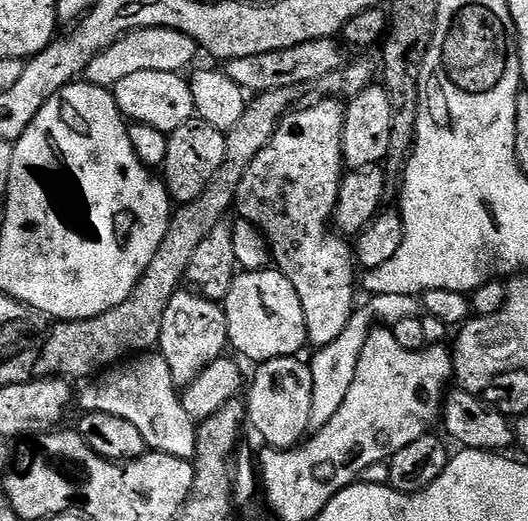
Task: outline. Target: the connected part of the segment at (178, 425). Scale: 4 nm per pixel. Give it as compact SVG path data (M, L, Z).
M150 351L144 355L134 356L126 359L102 372L96 379L90 380L75 397L75 405L81 408L82 414L86 413L106 413L107 415L119 415L119 419L127 419L127 423L132 423L138 429L139 435L143 435L146 446L152 452L166 453L176 457L192 459L196 455L196 435L198 422L183 411L181 393L178 385L171 379L171 367L156 352Z

